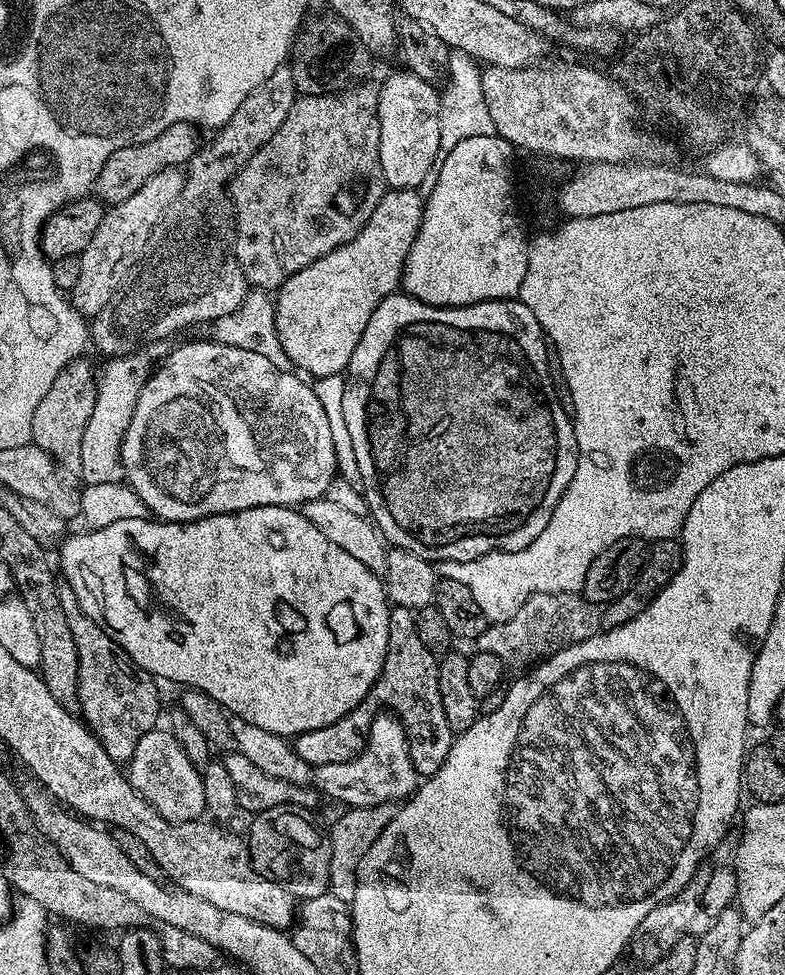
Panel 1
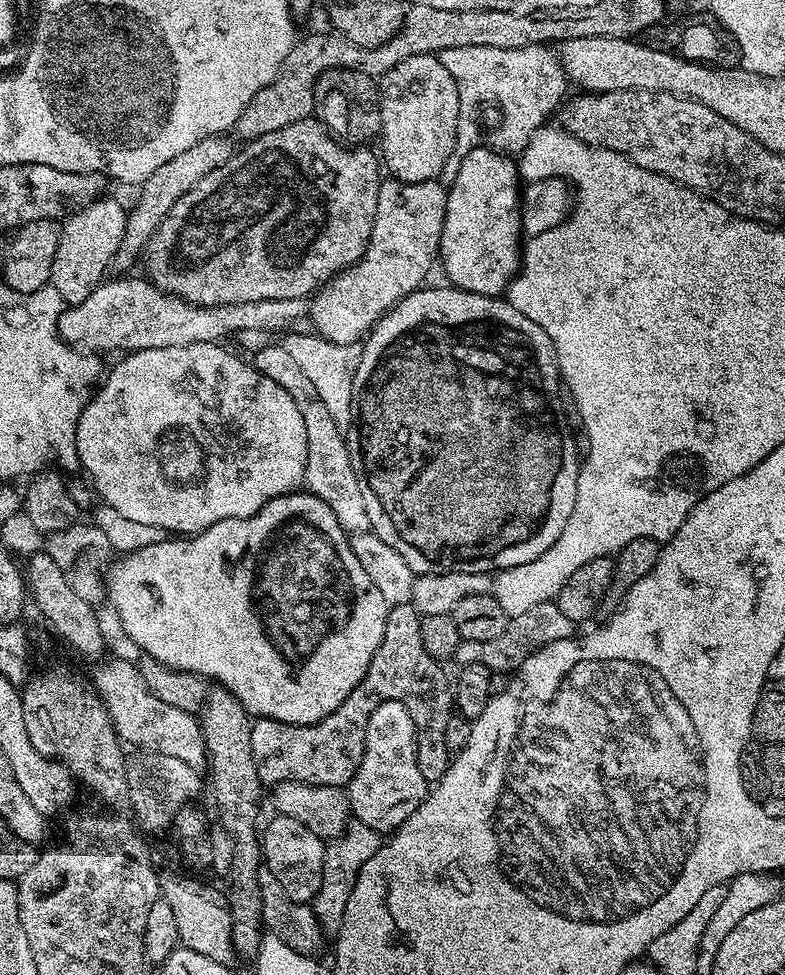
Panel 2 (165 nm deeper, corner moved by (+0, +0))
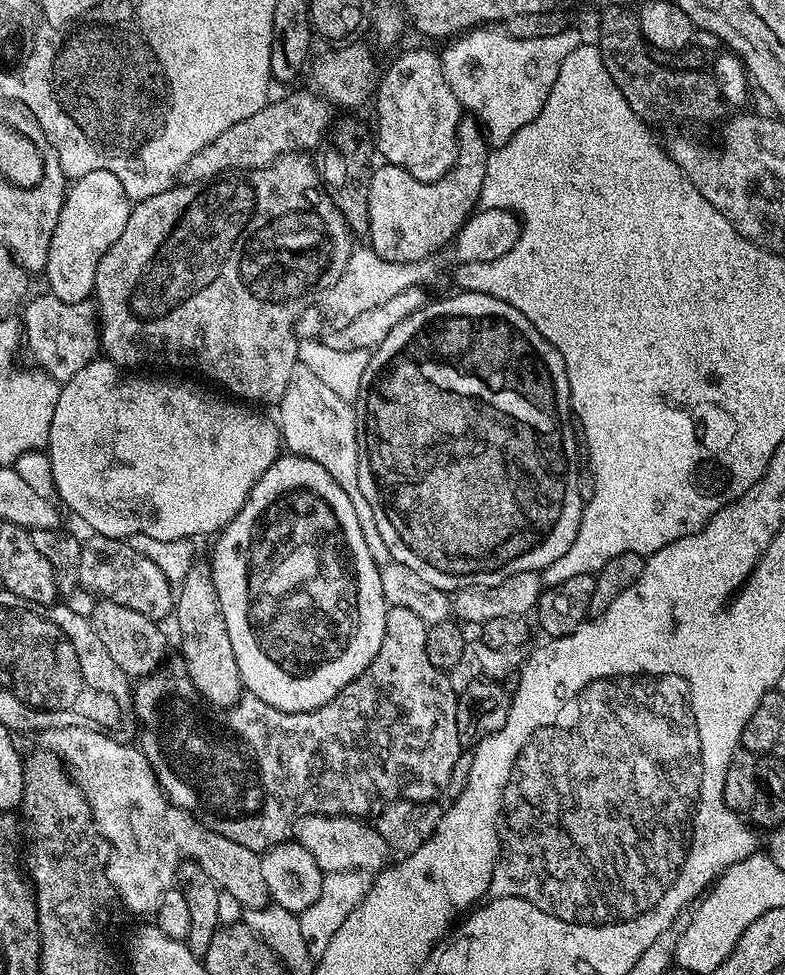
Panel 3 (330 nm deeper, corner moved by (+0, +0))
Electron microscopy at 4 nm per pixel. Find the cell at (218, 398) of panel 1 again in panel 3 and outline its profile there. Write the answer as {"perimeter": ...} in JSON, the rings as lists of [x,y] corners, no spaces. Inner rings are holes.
{"perimeter":[[[97,358],[92,360],[86,366],[82,366],[82,370],[78,370],[78,374],[74,374],[74,378],[63,381],[60,384],[60,393],[58,394],[58,406],[54,406],[54,422],[50,422],[50,434],[48,435],[48,447],[46,455],[48,455],[48,464],[52,467],[52,484],[56,487],[56,492],[60,495],[59,503],[65,509],[69,508],[74,515],[80,520],[85,520],[92,527],[91,531],[98,535],[115,536],[117,538],[132,538],[128,536],[136,536],[135,538],[146,537],[155,540],[192,540],[196,536],[208,536],[219,533],[229,524],[236,515],[242,510],[242,506],[246,502],[246,498],[250,494],[250,490],[254,490],[254,486],[258,482],[258,478],[262,478],[262,474],[266,474],[266,470],[270,470],[273,462],[282,454],[282,441],[280,438],[280,429],[275,423],[272,424],[264,416],[259,416],[251,407],[245,406],[240,402],[232,402],[236,404],[223,404],[216,396],[203,396],[200,392],[195,392],[192,388],[187,388],[184,384],[171,384],[168,380],[151,380],[148,376],[140,376],[144,374],[126,374],[125,369],[120,368],[114,361],[107,358]]]}

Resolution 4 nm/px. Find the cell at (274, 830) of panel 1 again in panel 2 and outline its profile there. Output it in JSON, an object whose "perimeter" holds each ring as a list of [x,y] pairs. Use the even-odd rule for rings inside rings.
{"perimeter":[[[273,815],[273,820],[262,828],[262,860],[278,878],[278,886],[294,902],[306,904],[316,899],[322,886],[322,866],[324,865],[325,841],[314,830],[310,830],[298,818]]]}

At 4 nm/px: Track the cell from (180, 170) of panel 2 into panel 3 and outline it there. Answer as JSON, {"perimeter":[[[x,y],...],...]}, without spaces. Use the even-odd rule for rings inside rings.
{"perimeter":[[[312,90],[292,92],[281,100],[273,99],[265,108],[258,110],[258,114],[250,114],[250,118],[218,134],[210,146],[202,146],[202,150],[198,150],[198,154],[186,162],[179,179],[186,184],[200,184],[203,180],[215,180],[217,176],[229,172],[251,172],[266,168],[278,157],[291,152],[311,153],[312,148],[319,149],[329,135],[333,123],[331,110],[329,101]]]}

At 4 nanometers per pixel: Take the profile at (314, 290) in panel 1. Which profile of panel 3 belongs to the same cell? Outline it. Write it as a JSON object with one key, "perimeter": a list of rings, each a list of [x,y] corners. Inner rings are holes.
{"perimeter":[[[461,115],[458,142],[460,149],[456,155],[454,166],[442,178],[438,178],[434,182],[422,182],[418,178],[414,178],[414,174],[406,174],[406,170],[387,162],[381,163],[381,168],[380,165],[373,167],[370,178],[370,226],[366,239],[379,256],[386,258],[386,262],[409,264],[435,257],[435,252],[443,244],[444,247],[451,245],[452,239],[456,237],[460,227],[466,223],[473,212],[477,211],[482,194],[482,181],[486,179],[486,162],[490,145],[480,121],[475,116]]]}

